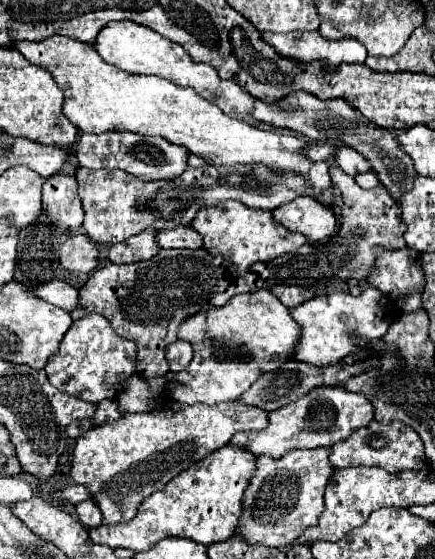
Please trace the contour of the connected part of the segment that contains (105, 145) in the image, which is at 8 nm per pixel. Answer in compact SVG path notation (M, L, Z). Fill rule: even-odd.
M105 132L105 134L83 134L75 146L75 156L79 166L89 170L101 170L101 168L121 168L141 180L161 180L179 176L187 168L187 156L189 152L185 148L179 148L165 138L155 136L141 136L135 132Z

